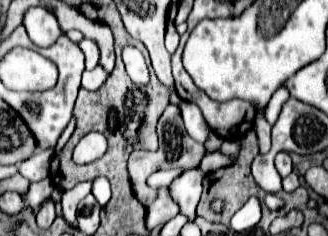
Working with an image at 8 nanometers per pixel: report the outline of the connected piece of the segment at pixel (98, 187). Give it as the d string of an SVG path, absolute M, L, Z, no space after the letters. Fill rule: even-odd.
M103 178L95 180L95 182L93 182L93 190L91 190L91 194L97 198L97 202L99 202L101 206L105 206L105 204L109 202L109 198L111 198L111 188L109 188L109 182L105 182Z

